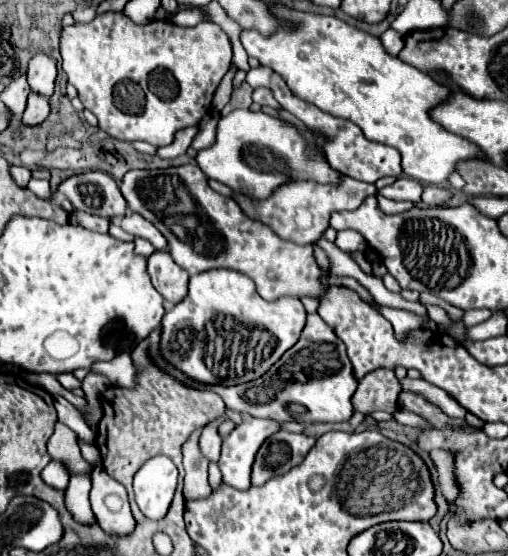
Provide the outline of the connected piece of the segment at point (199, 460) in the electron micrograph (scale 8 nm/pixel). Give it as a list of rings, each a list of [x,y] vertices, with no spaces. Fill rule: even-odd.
[[[204,426],[194,430],[182,446],[184,470],[186,470],[186,476],[184,476],[184,496],[186,496],[186,500],[190,500],[192,496],[208,496],[208,492],[210,492],[210,484],[208,484],[208,464],[210,462],[200,452],[200,446],[198,446],[202,430],[204,430]]]

